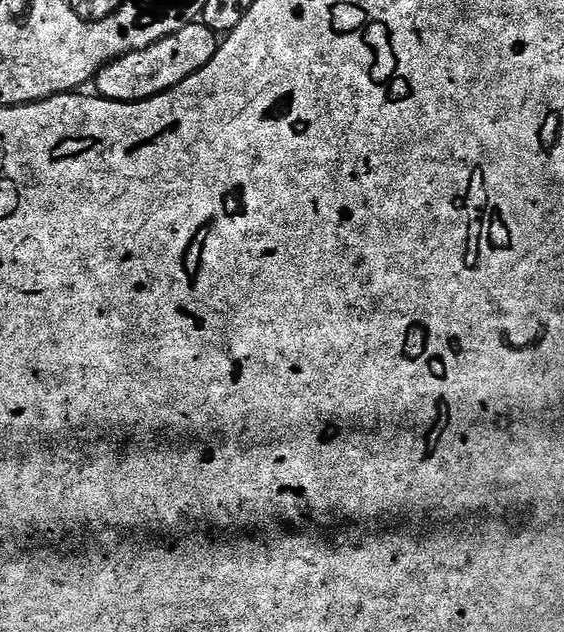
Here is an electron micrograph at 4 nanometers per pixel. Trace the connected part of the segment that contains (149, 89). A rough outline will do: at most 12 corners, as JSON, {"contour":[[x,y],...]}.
{"contour":[[202,22],[105,64],[94,88],[138,102],[202,70],[218,47]]}

